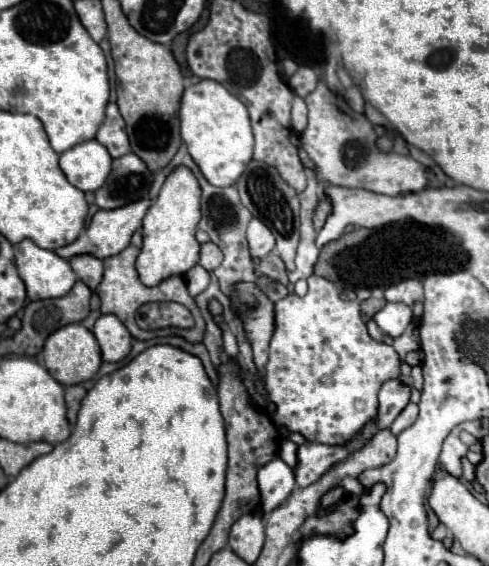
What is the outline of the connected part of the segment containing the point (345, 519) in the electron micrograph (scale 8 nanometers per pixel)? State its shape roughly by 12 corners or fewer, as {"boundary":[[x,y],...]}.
{"boundary":[[357,499],[329,515],[308,517],[301,537],[327,533],[345,537],[357,517]]}

